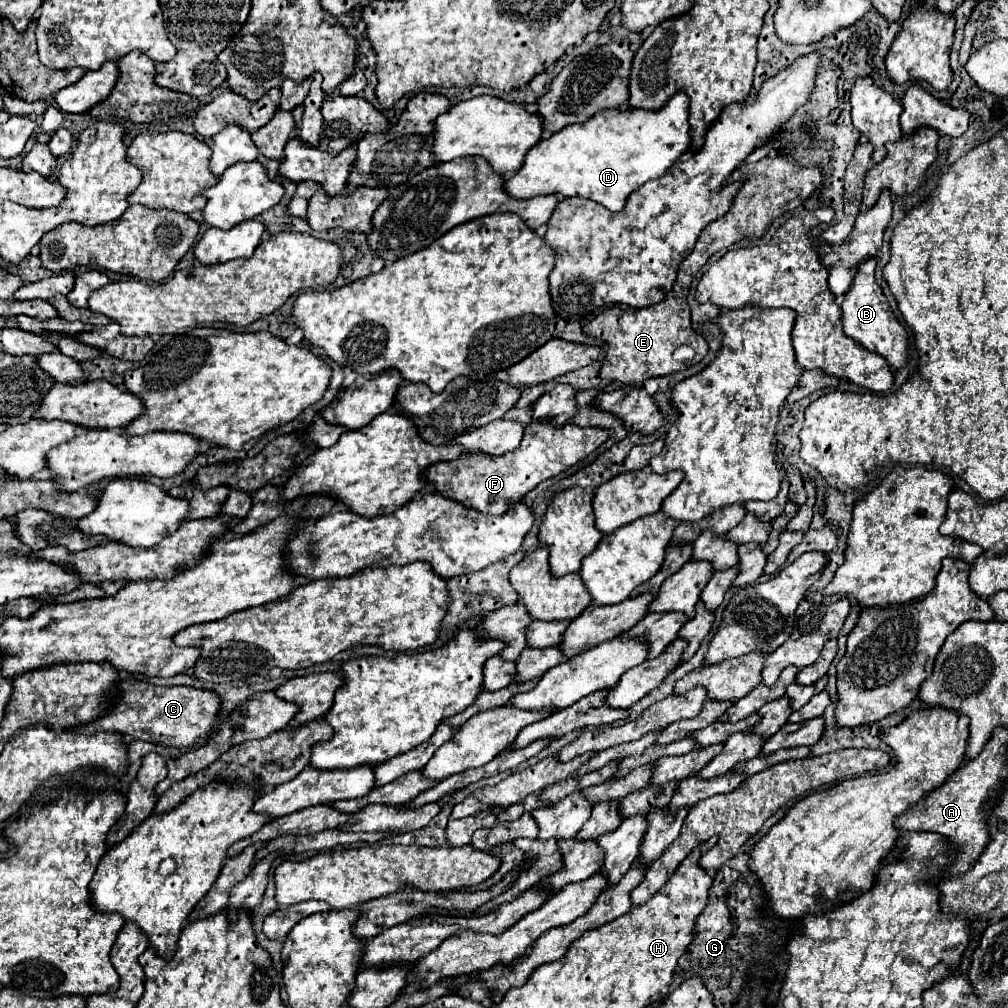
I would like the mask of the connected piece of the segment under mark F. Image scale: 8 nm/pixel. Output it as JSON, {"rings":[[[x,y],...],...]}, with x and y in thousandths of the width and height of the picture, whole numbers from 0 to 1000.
{"rings":[[[530,418],[522,424],[516,443],[508,449],[496,453],[480,449],[460,449],[450,457],[431,459],[421,467],[421,473],[431,481],[433,489],[448,497],[454,497],[476,509],[500,511],[506,499],[518,497],[518,493],[528,487],[536,477],[546,475],[583,453],[599,439],[601,434],[603,428],[593,428],[593,424],[550,424],[548,420]]]}

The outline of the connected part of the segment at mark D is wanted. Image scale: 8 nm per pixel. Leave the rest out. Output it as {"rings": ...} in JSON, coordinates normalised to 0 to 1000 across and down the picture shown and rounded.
{"rings":[[[671,92],[651,112],[639,108],[603,108],[589,114],[589,118],[565,124],[546,138],[538,138],[524,150],[516,170],[500,180],[500,189],[508,197],[528,197],[534,193],[579,195],[603,209],[617,209],[629,188],[659,174],[683,148],[683,96]]]}

